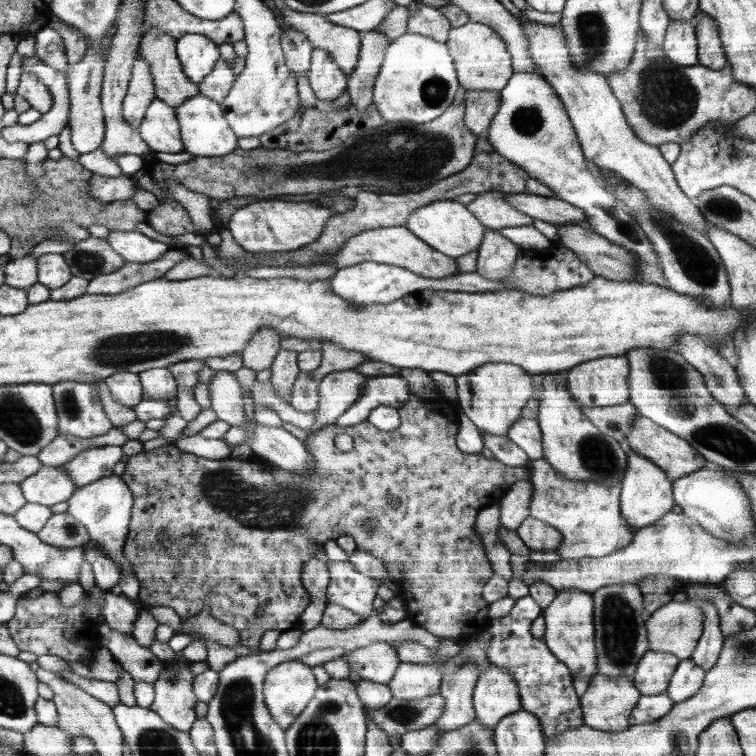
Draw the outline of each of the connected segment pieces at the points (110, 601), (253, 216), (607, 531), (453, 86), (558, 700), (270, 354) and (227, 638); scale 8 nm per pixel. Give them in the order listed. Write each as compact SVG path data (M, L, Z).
M105 590L101 610L105 623L112 630L124 634L133 632L133 626L140 611L128 597L113 594L110 590Z
M261 199L236 209L225 229L246 252L290 252L302 249L320 238L332 216L330 207L316 206L310 202Z
M542 459L532 460L528 464L533 488L529 506L529 516L539 518L563 534L564 541L556 550L561 560L600 558L615 553L628 546L635 537L635 532L624 522L622 513L621 485L608 486L599 482L575 481L560 474L549 462Z
M404 33L385 51L380 72L374 82L373 103L387 122L434 121L452 104L460 82L447 43L436 42L423 34Z
M529 594L516 599L506 616L491 620L486 630L492 635L487 644L487 657L491 664L506 669L513 676L522 698L522 708L539 718L546 744L550 744L552 736L580 727L584 720L580 696L575 693L569 668L549 651L542 638L534 638L530 632L532 622L540 614L543 608Z
M262 328L262 330L256 331L255 336L247 342L246 348L240 352L243 366L256 372L270 368L276 353L281 349L281 340L282 338L274 330Z
M203 608L198 614L188 620L182 620L181 632L186 630L200 633L202 638L224 646L240 645L238 630L216 620L208 608Z

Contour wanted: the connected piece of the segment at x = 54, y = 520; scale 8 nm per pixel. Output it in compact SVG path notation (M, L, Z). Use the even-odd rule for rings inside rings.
M68 512L51 514L47 525L37 535L45 543L60 548L85 548L91 540L87 528L80 525L80 522Z

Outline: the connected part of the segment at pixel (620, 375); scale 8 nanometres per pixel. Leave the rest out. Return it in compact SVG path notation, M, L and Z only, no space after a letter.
M625 355L600 357L568 370L566 379L571 396L581 406L614 406L631 399L630 370L629 358Z

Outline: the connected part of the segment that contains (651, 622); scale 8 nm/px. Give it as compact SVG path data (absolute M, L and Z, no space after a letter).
M693 597L682 602L670 601L647 615L645 629L647 630L649 650L675 654L681 660L690 658L703 634L703 622L703 611L699 609L699 603L695 602Z

